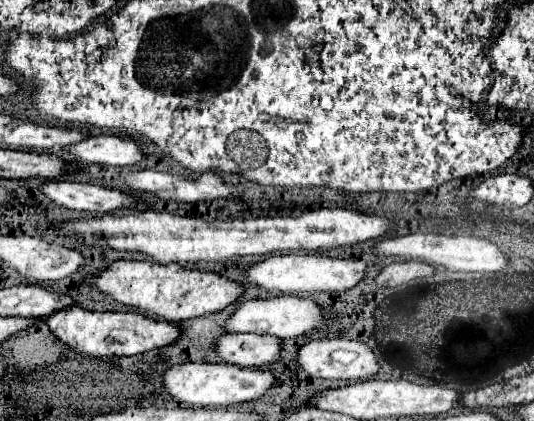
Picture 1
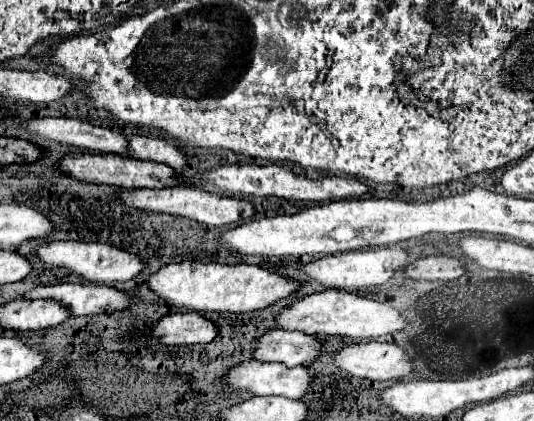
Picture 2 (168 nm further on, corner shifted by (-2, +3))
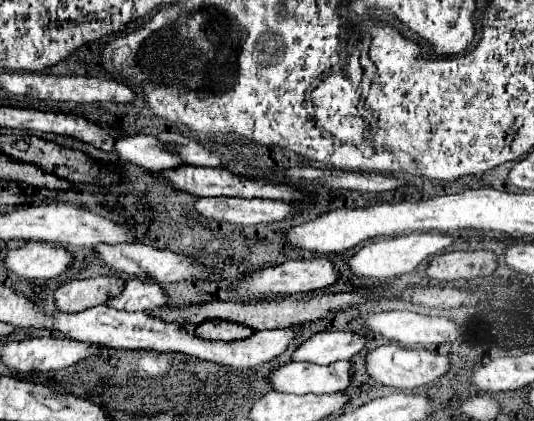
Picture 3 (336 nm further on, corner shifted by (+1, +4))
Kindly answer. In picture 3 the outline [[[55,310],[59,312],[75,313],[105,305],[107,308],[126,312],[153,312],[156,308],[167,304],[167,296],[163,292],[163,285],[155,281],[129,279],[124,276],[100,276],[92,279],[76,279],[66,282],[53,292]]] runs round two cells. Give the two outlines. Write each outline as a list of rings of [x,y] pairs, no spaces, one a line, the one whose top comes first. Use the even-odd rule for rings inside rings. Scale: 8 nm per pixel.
[[[100,276],[92,279],[76,279],[66,282],[53,292],[55,310],[75,313],[105,305],[108,297],[117,296],[125,283],[124,276]]]
[[[125,278],[120,293],[108,297],[105,307],[126,312],[153,312],[164,304],[167,304],[167,296],[161,283]]]

